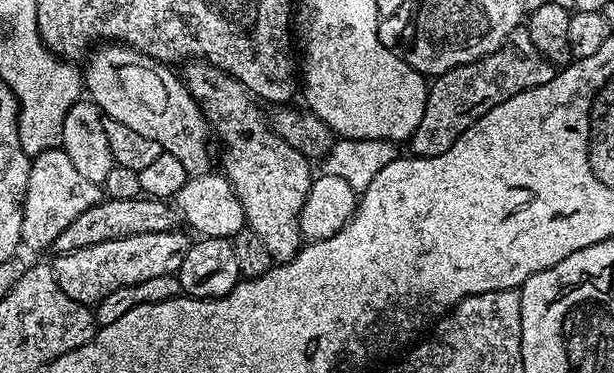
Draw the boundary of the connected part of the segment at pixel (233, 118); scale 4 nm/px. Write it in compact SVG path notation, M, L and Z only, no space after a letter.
M201 61L187 62L184 70L186 88L198 103L217 142L219 139L226 150L221 170L244 209L249 230L254 231L264 245L268 245L268 253L275 261L286 263L304 246L298 218L310 192L311 160L292 149L288 141L274 132L250 92L227 71Z

